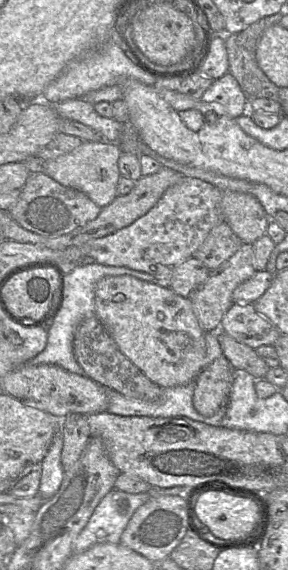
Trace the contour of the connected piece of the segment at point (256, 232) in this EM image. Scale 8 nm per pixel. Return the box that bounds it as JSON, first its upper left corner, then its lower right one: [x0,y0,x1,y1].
[219,191,271,244]

